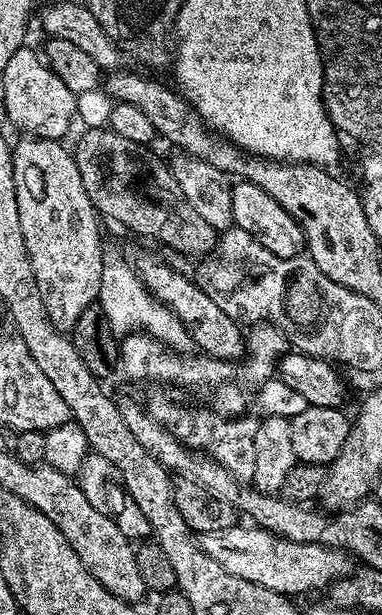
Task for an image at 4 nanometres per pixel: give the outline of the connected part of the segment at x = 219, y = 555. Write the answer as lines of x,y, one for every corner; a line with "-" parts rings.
248,523
231,525
226,531
206,531
199,534
198,544
202,552
210,555
218,567
230,571
230,575
285,595
327,588
332,582
348,576
354,568
353,558
340,549
314,543
294,543

